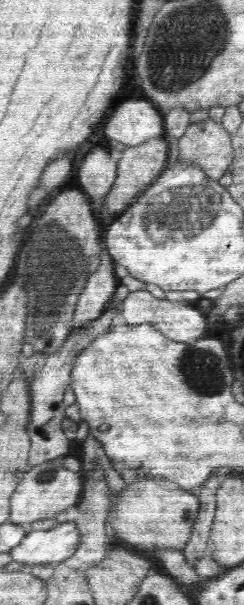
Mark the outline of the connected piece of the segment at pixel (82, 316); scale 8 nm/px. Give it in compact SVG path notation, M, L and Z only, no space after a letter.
M102 240L102 254L99 255L99 258L100 262L97 270L90 274L85 288L80 293L77 306L69 322L68 335L72 330L80 329L96 320L96 318L100 318L119 286L114 271L115 261L106 251L104 240Z

